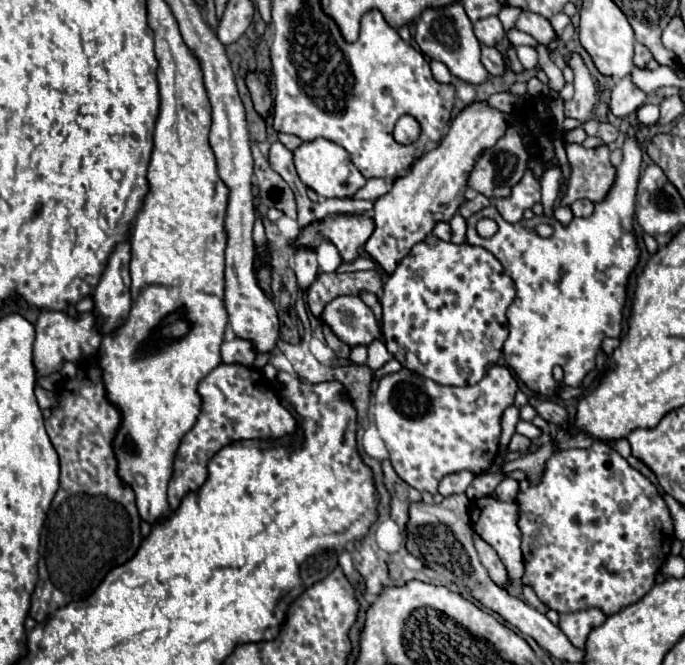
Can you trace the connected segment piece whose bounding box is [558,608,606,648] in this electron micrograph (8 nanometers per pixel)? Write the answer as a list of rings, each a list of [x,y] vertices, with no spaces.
[[[584,608],[572,614],[560,614],[558,628],[568,636],[576,648],[584,648],[584,642],[592,628],[600,626],[606,620],[606,614],[600,608]]]

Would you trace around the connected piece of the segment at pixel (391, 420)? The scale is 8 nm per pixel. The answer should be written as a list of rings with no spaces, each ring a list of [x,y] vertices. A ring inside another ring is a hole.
[[[494,364],[488,368],[486,376],[474,384],[474,386],[440,386],[432,380],[420,378],[410,370],[400,370],[396,374],[382,376],[374,394],[376,410],[374,410],[374,422],[376,428],[386,442],[386,448],[390,452],[390,462],[396,470],[396,474],[410,484],[416,490],[428,490],[430,494],[436,494],[438,482],[446,474],[472,470],[482,472],[492,464],[492,460],[498,456],[498,438],[500,438],[500,418],[502,412],[514,402],[514,394],[518,390],[518,382],[512,376],[512,372],[506,366]]]

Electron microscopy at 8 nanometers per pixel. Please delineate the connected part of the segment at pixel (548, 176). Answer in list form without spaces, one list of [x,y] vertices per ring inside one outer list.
[[[548,168],[542,178],[542,206],[546,216],[552,216],[554,212],[554,202],[558,198],[558,182],[560,182],[560,168]]]

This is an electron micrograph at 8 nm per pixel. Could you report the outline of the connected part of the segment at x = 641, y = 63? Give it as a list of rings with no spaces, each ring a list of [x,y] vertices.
[[[636,44],[636,54],[634,54],[634,64],[638,66],[638,68],[646,68],[646,64],[652,60],[652,54],[648,52],[648,48],[646,46],[642,46],[642,44]]]

